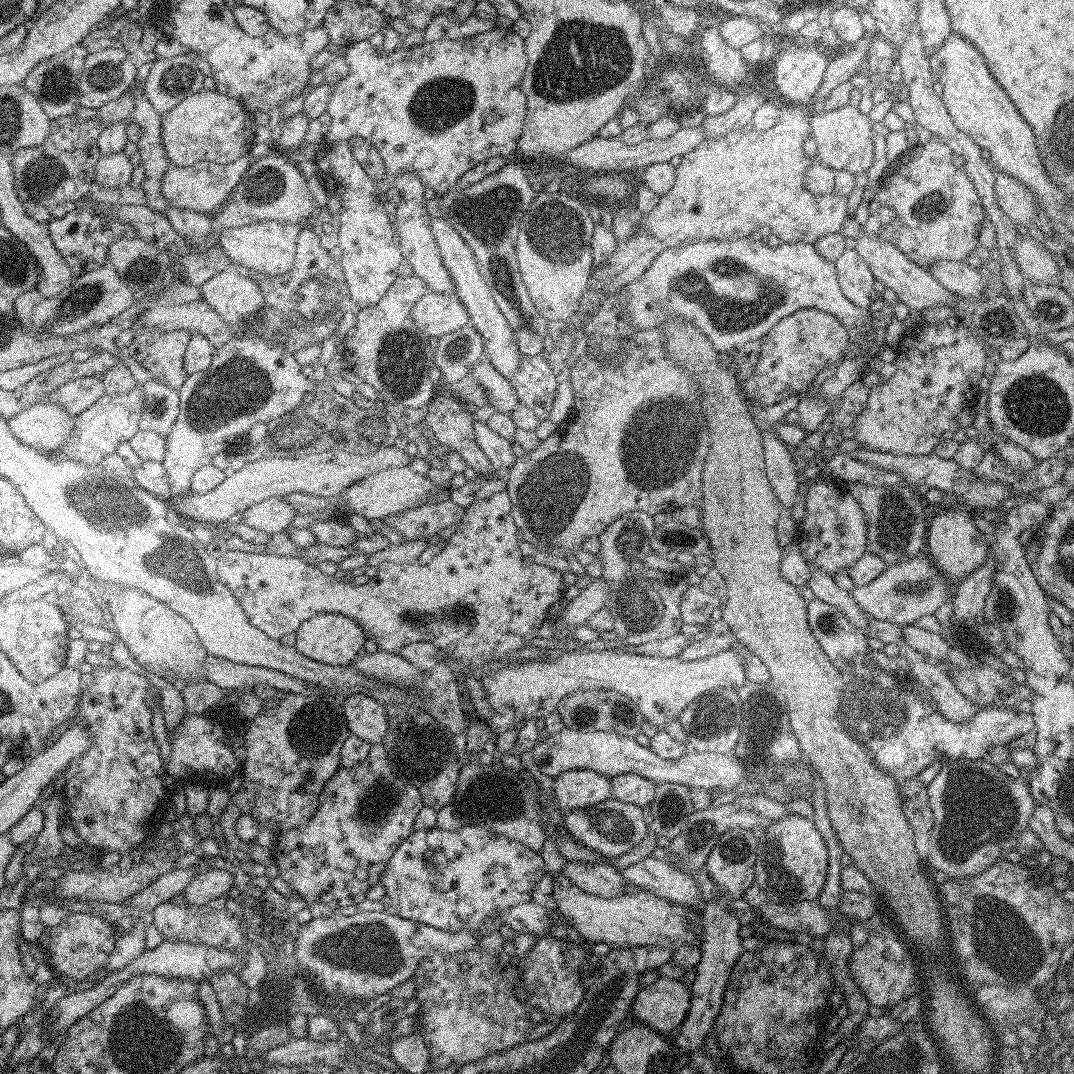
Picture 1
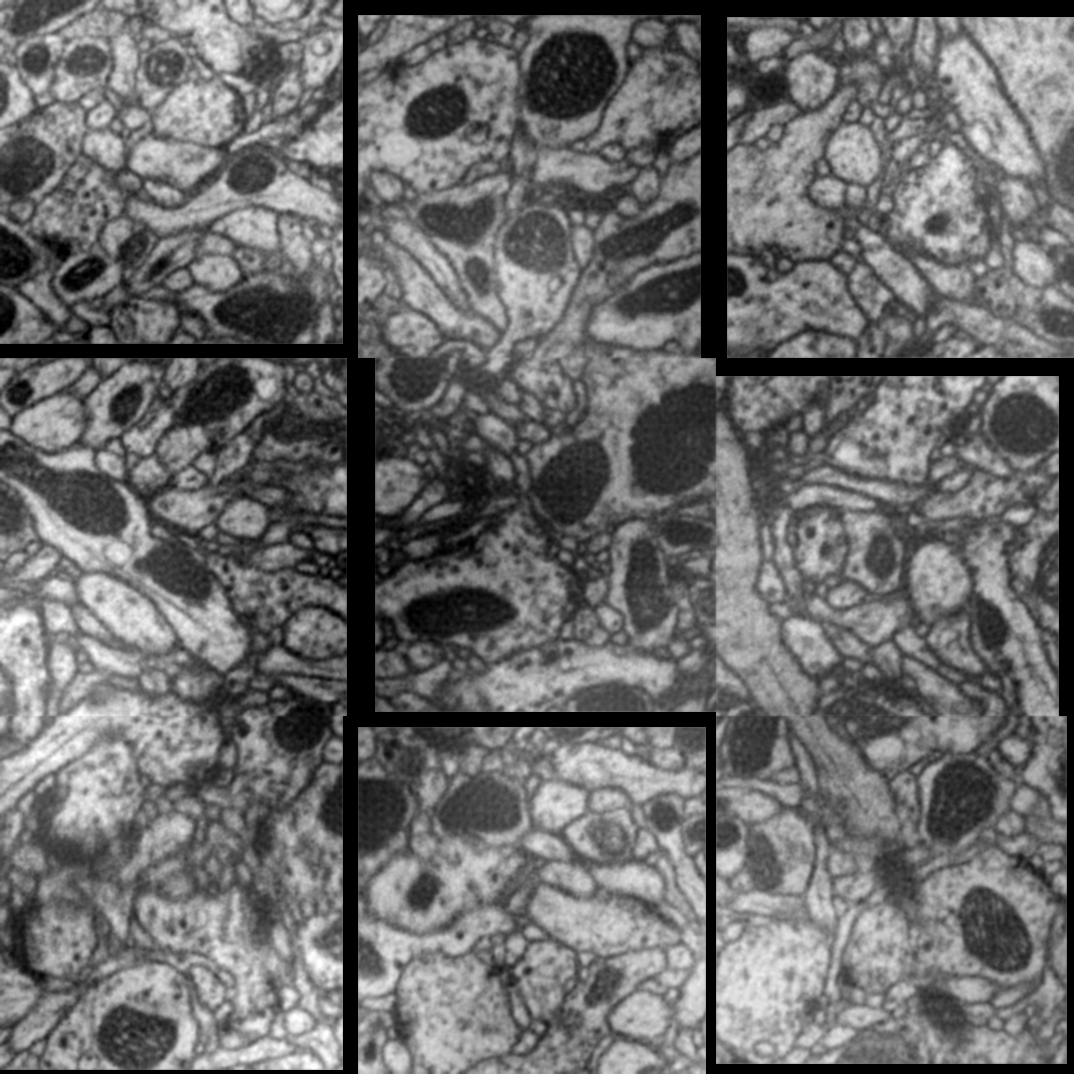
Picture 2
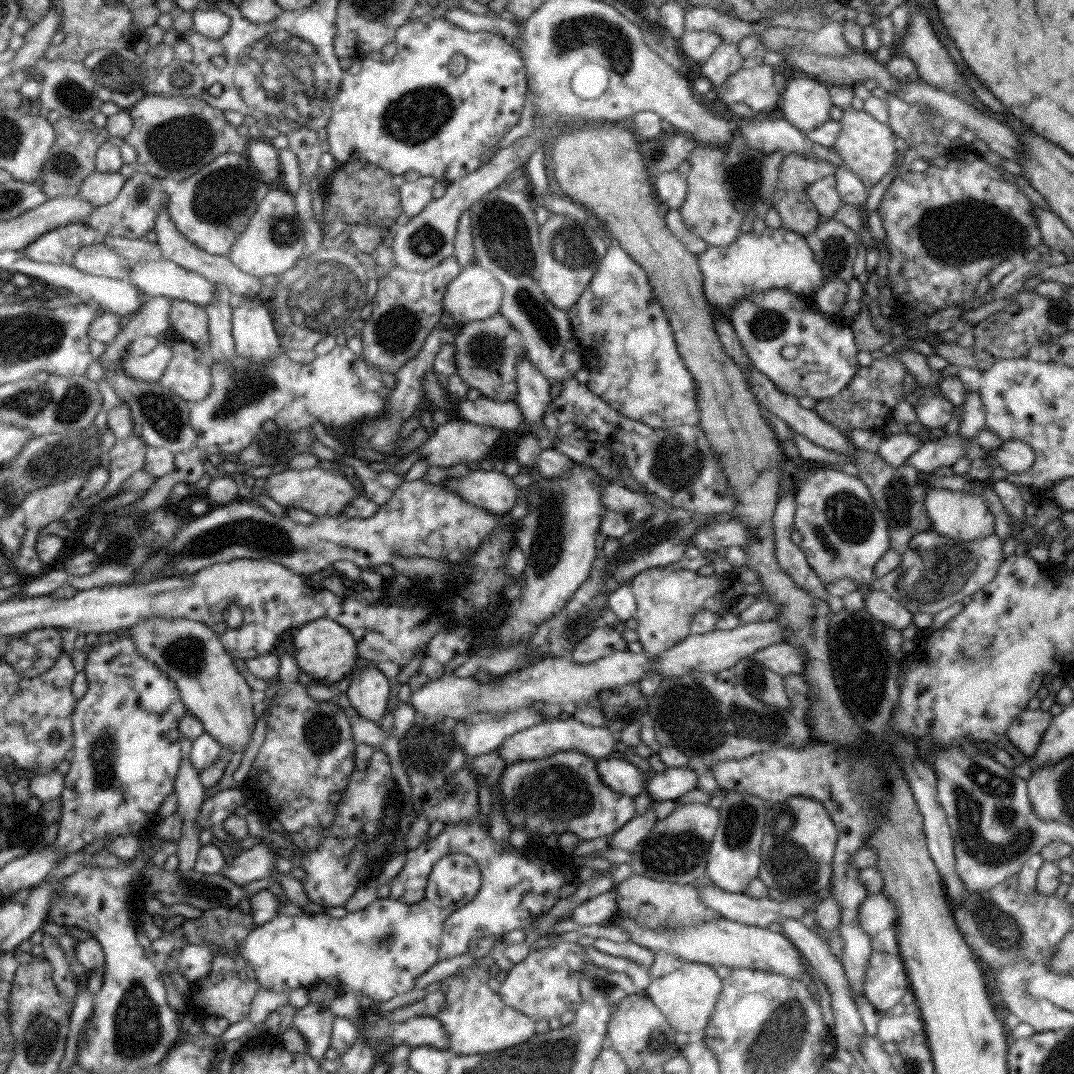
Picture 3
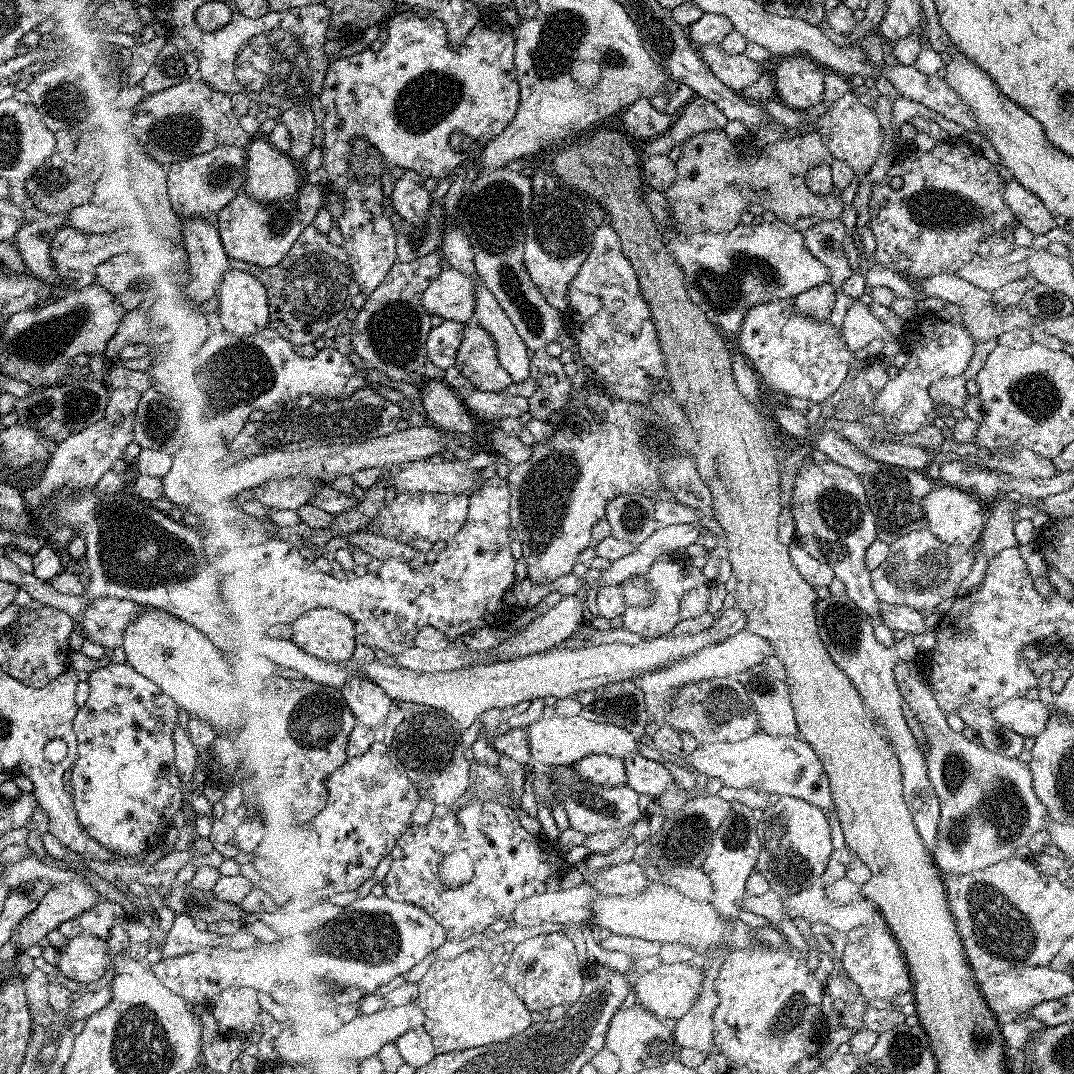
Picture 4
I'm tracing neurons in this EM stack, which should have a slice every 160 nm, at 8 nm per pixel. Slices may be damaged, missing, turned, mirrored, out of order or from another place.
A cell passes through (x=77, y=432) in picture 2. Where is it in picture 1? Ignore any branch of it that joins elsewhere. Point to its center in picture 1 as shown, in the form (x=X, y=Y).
(x=45, y=427)

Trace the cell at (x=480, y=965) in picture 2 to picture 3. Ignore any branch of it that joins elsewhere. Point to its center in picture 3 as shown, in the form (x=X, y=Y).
(x=479, y=1022)

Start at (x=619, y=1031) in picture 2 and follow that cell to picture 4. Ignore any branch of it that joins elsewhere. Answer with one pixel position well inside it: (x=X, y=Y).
(x=671, y=990)

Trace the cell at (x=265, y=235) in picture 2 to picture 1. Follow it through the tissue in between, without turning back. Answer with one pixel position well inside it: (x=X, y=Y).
(x=269, y=247)

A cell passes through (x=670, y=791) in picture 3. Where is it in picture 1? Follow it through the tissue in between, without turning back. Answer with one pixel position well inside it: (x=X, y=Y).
(x=634, y=789)

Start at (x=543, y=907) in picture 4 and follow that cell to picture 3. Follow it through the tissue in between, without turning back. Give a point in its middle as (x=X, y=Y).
(x=603, y=909)

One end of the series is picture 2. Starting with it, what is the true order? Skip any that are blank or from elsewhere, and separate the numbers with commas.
2, 1, 4, 3

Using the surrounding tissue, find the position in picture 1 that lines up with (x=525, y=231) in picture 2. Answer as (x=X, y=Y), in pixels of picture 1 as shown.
(x=540, y=216)

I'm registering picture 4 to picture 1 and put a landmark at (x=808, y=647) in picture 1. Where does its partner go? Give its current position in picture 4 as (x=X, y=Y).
(x=805, y=636)

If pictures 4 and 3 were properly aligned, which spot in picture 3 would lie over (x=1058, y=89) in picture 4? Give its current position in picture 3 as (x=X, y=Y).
(x=1061, y=100)

